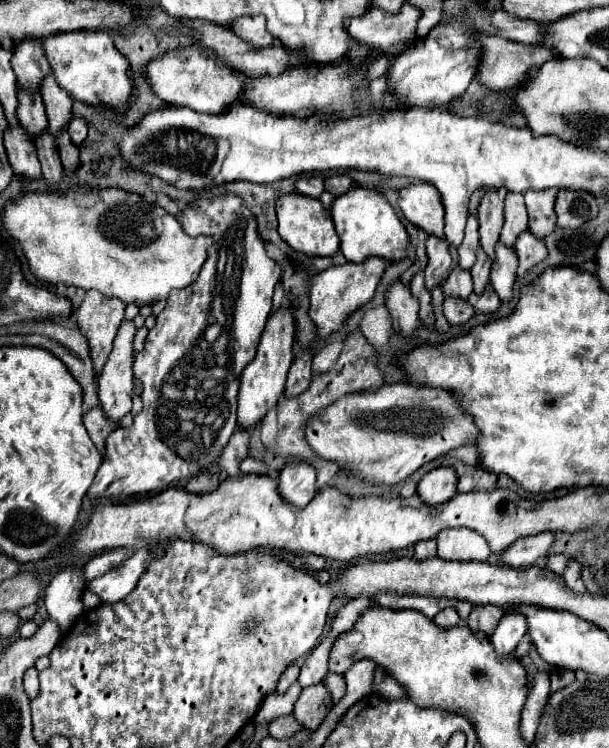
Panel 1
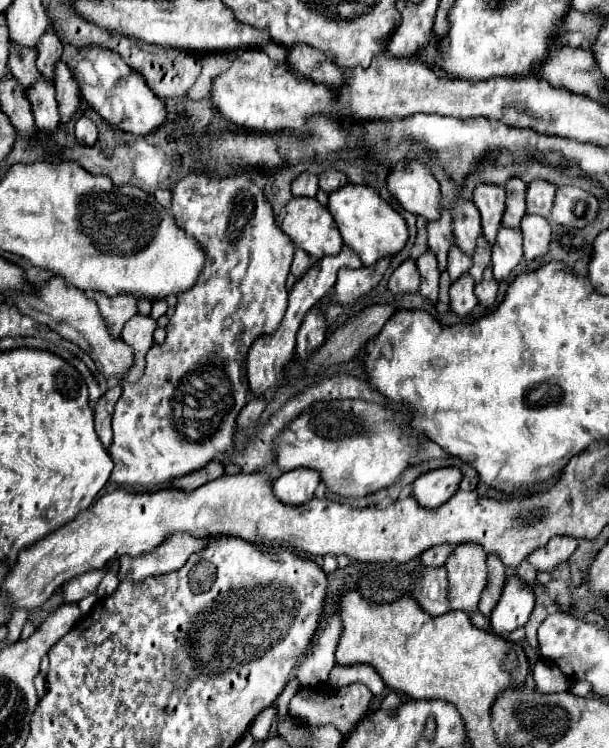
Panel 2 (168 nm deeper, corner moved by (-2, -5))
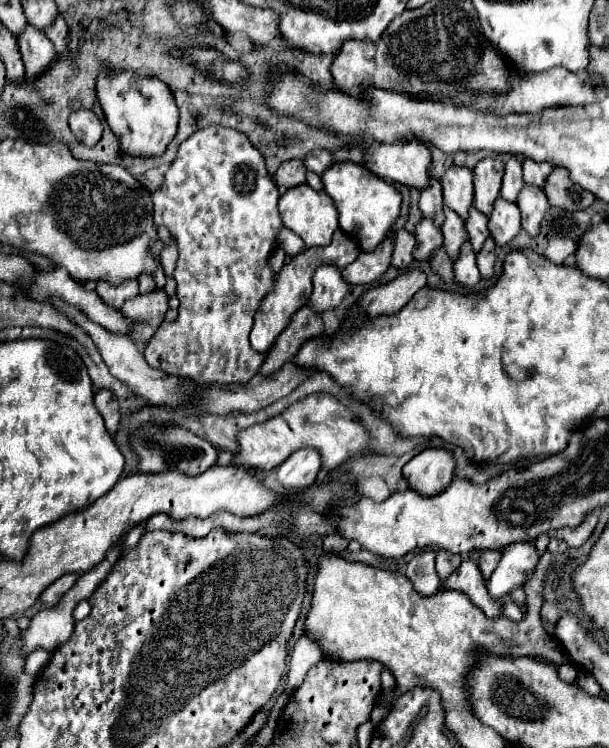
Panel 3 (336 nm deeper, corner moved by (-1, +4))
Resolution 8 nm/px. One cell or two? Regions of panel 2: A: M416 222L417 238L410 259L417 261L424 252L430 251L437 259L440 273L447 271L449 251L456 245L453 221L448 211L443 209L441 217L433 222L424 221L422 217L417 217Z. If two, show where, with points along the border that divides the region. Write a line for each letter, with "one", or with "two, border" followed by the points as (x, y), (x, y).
A: two, border (427, 222), (427, 247), (429, 250)

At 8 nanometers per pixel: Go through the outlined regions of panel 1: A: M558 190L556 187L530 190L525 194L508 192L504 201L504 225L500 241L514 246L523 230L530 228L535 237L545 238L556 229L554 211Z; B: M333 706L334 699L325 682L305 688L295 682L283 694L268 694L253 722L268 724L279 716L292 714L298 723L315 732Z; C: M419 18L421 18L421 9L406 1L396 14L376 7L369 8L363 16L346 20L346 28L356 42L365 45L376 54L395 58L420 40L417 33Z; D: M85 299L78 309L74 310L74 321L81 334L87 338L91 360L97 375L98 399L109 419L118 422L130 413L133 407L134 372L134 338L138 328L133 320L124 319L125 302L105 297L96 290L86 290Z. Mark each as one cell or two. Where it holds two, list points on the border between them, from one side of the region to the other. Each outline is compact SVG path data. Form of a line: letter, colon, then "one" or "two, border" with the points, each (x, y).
A: two, border (524, 194), (523, 199), (527, 211), (528, 227)
B: two, border (302, 688), (293, 705), (292, 713)
C: one
D: two, border (124, 319), (118, 326), (112, 340), (111, 350), (97, 375)

